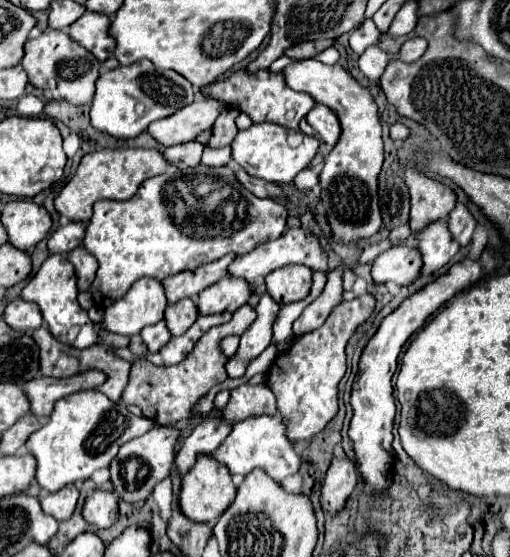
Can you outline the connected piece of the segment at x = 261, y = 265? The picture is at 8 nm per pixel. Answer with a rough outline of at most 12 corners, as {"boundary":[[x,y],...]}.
{"boundary":[[310,228],[238,256],[232,276],[252,282],[286,264],[328,272],[328,254]]}

